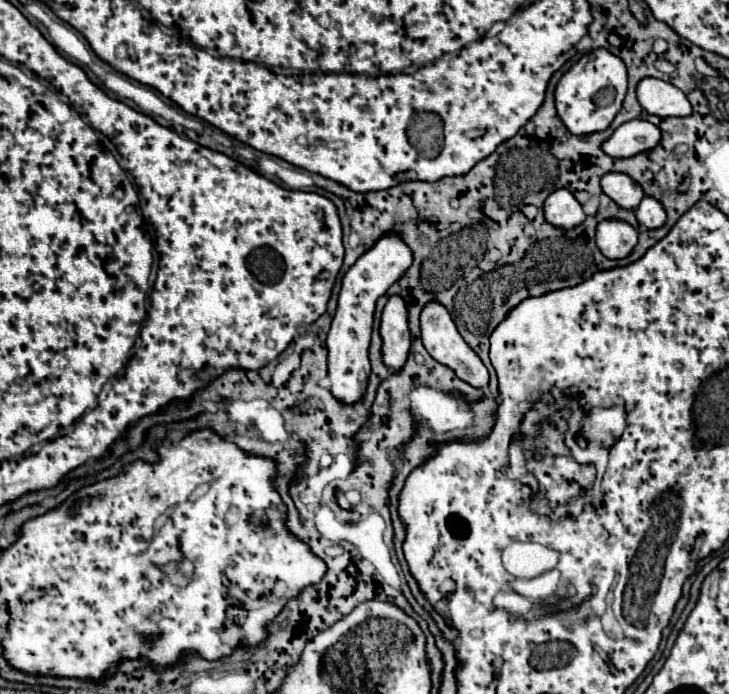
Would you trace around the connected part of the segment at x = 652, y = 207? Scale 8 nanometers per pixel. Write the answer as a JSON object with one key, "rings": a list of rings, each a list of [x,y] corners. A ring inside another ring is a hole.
{"rings":[[[644,196],[640,206],[636,208],[636,218],[640,222],[640,226],[648,228],[648,230],[656,230],[662,228],[666,222],[666,212],[662,208],[662,204],[656,198]]]}

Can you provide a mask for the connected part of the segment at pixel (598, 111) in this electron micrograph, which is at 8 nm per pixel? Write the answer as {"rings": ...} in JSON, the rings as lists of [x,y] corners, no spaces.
{"rings":[[[604,48],[588,52],[556,84],[554,96],[558,118],[574,136],[606,130],[622,108],[622,100],[626,96],[626,80],[626,66],[618,56]]]}

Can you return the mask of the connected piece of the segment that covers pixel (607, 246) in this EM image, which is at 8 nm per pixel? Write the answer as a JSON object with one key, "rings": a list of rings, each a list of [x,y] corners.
{"rings":[[[604,220],[596,228],[596,244],[610,260],[626,258],[638,242],[638,232],[622,220]]]}

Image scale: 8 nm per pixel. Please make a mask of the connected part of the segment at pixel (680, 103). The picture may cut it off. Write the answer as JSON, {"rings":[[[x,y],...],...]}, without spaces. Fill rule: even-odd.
{"rings":[[[644,78],[638,84],[638,102],[648,114],[656,116],[690,116],[692,106],[686,94],[658,78]]]}

